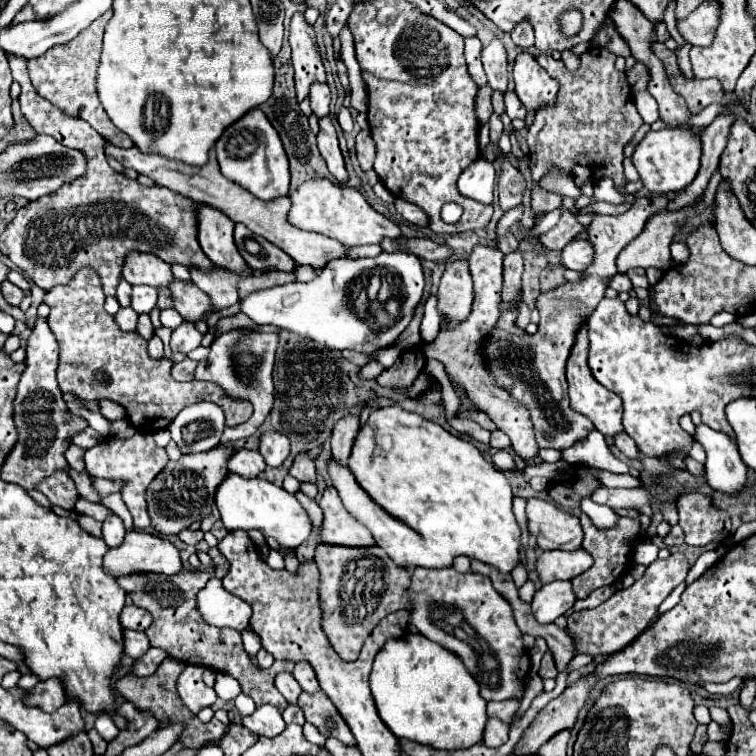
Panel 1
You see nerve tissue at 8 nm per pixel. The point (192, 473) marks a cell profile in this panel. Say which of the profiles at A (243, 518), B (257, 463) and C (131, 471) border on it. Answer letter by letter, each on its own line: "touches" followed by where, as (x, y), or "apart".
A: touches (218, 486)
B: touches (227, 461)
C: touches (145, 495)

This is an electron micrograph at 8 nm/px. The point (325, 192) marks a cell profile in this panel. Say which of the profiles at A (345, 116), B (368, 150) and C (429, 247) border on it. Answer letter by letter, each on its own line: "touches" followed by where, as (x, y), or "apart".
A: apart
B: apart
C: touches (389, 237)

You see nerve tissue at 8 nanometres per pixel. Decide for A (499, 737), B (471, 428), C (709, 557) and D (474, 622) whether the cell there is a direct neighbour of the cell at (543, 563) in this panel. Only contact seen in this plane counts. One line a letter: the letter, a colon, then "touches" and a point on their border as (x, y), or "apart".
A: apart
B: apart
C: apart
D: apart

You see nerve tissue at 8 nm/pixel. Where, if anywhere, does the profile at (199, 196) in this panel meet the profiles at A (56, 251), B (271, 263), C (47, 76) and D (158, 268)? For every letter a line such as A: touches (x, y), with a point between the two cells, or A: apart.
A: touches (178, 193)
B: touches (268, 241)
C: touches (118, 145)
D: apart

